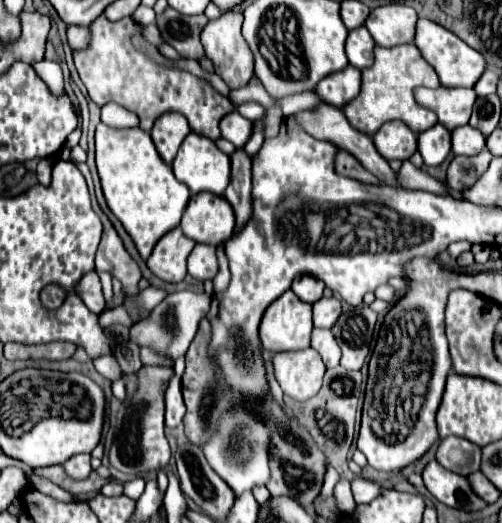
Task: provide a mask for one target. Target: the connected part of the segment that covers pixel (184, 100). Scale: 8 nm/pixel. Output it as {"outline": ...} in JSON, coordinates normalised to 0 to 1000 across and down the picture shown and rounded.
{"outline":[[[195,31],[179,50],[179,88],[169,96],[145,98],[149,128],[183,195],[195,203],[231,195],[271,214],[283,249],[299,249],[319,218],[359,214],[371,222],[382,252],[402,256],[418,268],[434,268],[434,233],[446,218],[466,210],[462,195],[438,176],[422,172],[410,153],[398,153],[371,134],[307,119],[287,96],[263,84],[263,73],[271,65],[283,65],[283,50],[263,31],[235,42],[219,42],[215,34]]]}

